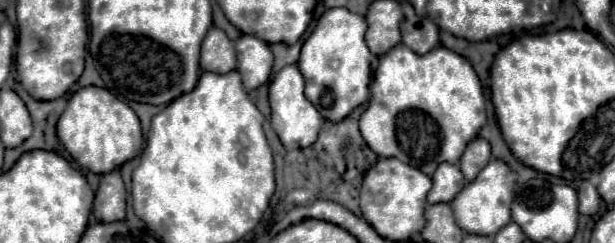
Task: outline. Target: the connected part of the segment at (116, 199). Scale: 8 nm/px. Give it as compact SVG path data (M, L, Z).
M109 172L103 174L99 190L95 194L95 206L93 214L99 222L115 222L125 220L125 184L121 180L121 174Z

